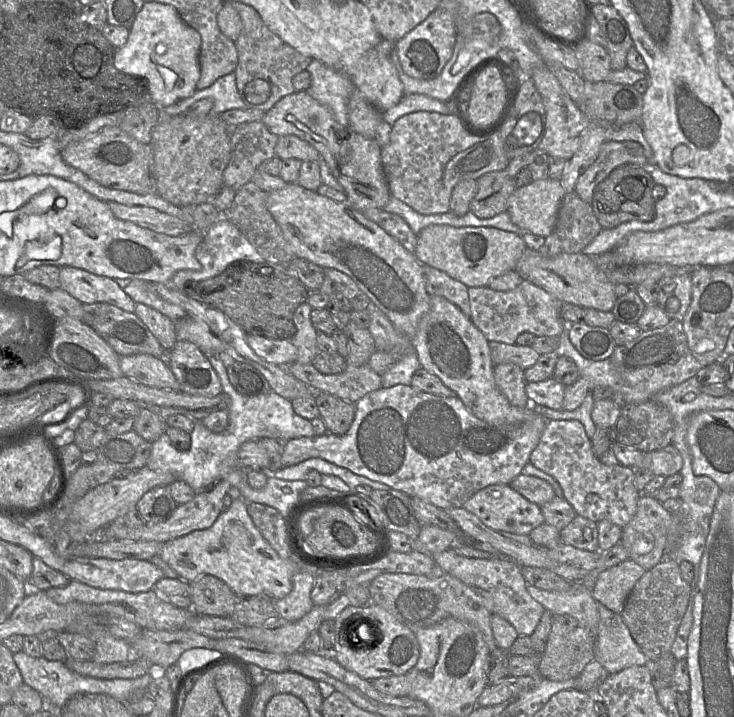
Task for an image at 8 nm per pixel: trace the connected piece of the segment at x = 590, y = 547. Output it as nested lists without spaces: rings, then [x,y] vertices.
[[[576,515],[559,531],[560,542],[584,551],[599,551],[597,523]]]

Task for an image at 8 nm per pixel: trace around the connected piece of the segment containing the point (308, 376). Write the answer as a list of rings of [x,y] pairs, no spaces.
[[[293,362],[286,368],[314,392],[328,393],[353,404],[366,394],[382,388],[381,375],[372,370],[368,363],[347,365],[339,374],[322,374],[311,363]]]

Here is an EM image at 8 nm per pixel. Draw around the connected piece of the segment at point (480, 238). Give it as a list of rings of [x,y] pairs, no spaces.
[[[436,224],[425,227],[417,235],[414,255],[422,263],[445,272],[451,278],[469,287],[486,287],[489,282],[505,272],[515,270],[527,246],[521,236],[493,227],[453,227]]]

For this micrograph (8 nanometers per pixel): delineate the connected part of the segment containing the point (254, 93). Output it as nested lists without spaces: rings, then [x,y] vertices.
[[[237,1],[230,3],[242,21],[241,33],[234,42],[238,54],[235,69],[238,93],[246,108],[267,112],[283,97],[295,92],[292,79],[307,69],[312,58],[302,55],[271,32],[254,8]]]

